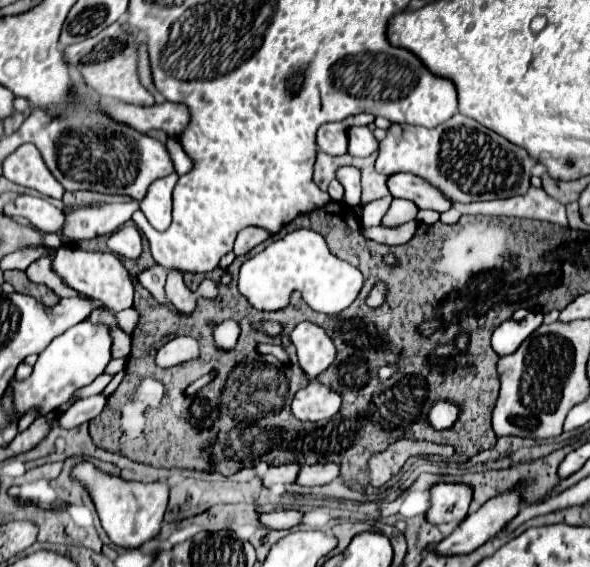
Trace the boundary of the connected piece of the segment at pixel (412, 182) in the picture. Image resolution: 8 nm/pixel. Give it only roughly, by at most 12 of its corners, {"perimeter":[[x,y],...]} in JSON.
{"perimeter":[[394,174],[388,190],[420,210],[446,212],[452,200],[414,174]]}

